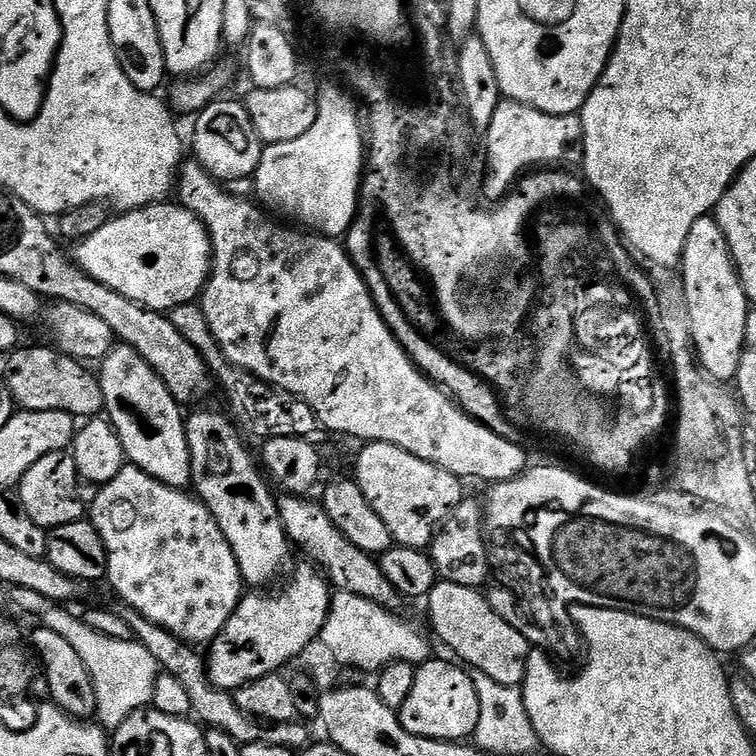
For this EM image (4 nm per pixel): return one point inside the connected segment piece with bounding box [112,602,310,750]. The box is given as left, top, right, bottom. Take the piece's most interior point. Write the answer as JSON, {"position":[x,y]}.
{"position":[213,707]}

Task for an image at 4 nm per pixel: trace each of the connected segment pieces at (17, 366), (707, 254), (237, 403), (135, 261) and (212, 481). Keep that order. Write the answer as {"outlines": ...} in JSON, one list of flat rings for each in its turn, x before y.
{"outlines":[[[20,346,7,357,4,364,2,379,10,390,12,399,17,405,26,412,41,412,42,410,58,410,59,412,68,412,74,418,96,418,104,412,104,395,99,379,87,372,85,365,72,356,67,356,64,352,55,347,48,348,24,348]],[[711,215,698,218,698,222,690,226,684,247,682,275,690,314,690,334,701,367,713,380,735,381,740,356,746,350,744,335,750,305,736,272,736,263,732,261,726,234,722,234,718,222]],[[213,354,207,357,209,369,214,377,215,383,224,387,224,396,232,407,231,415,235,423,249,437,261,436,261,441,272,438,298,438,307,440,314,437,316,431,321,431,322,425,314,410,302,402,294,394,290,394,281,388,275,388,264,380,259,380,254,374,234,366,222,355]],[[161,202,109,218,102,230,75,245,75,263,90,278,144,308,167,313,203,293,212,270,212,239,206,226,179,203]],[[196,412,187,417,188,445,192,455,191,487,200,503,208,507,230,544,243,583,260,590,279,574,288,556,290,541,282,526,277,497,268,489,270,484,261,465,252,461,241,429,225,416,220,412]]]}

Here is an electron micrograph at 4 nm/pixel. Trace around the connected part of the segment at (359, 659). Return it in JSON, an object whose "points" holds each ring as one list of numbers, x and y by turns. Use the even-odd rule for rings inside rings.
{"points":[[347,590,335,591,327,620,319,634,321,645,324,644,338,662,337,665,360,669,368,674,378,672,394,661,406,661,419,666,431,659,432,652,423,634,396,615,361,595]]}

